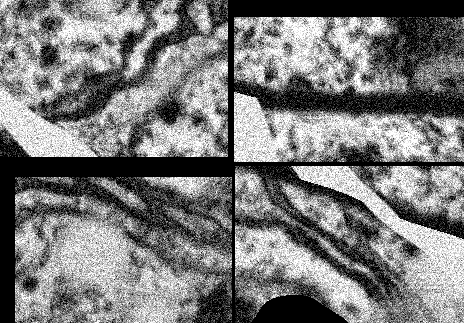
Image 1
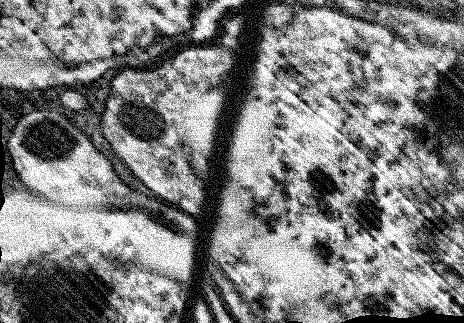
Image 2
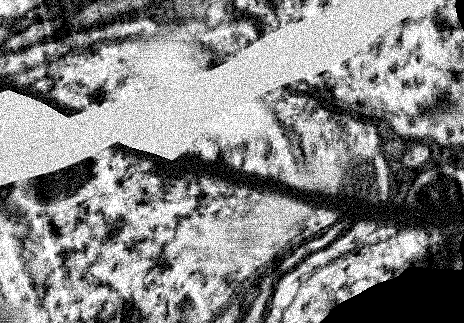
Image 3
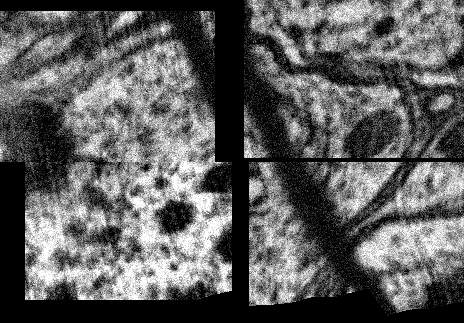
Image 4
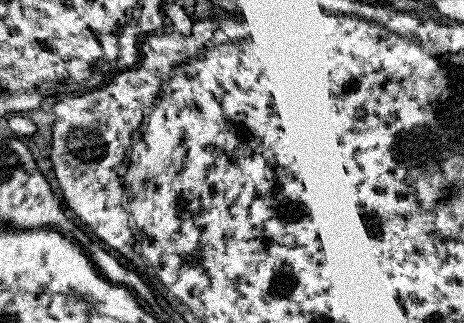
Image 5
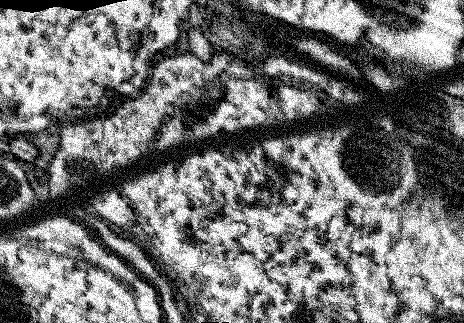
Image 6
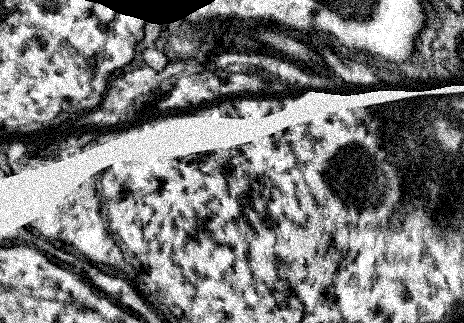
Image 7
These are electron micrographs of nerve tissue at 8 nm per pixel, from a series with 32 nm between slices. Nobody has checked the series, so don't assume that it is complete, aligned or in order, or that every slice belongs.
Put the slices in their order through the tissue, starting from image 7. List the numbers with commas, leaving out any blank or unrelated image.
7, 6, 3, 5, 4, 1, 2

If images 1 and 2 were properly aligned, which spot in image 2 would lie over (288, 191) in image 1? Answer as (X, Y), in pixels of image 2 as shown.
(141, 173)

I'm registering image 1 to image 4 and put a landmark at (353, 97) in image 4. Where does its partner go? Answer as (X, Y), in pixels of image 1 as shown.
(91, 128)

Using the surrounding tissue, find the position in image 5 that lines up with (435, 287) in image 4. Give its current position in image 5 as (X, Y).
(13, 318)

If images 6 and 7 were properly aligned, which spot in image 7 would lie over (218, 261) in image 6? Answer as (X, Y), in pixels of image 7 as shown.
(209, 299)

